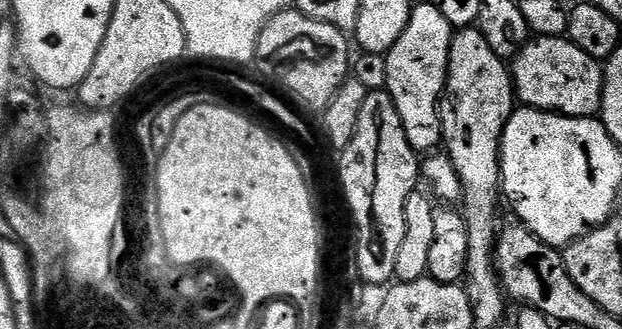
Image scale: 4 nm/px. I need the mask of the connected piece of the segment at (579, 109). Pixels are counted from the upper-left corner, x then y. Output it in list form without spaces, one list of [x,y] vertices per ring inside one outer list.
[[[568,37],[538,38],[525,43],[525,47],[511,62],[515,98],[522,107],[535,110],[548,110],[551,114],[566,114],[568,118],[591,118],[601,113],[601,97],[605,83],[605,71],[598,59],[587,56]]]

